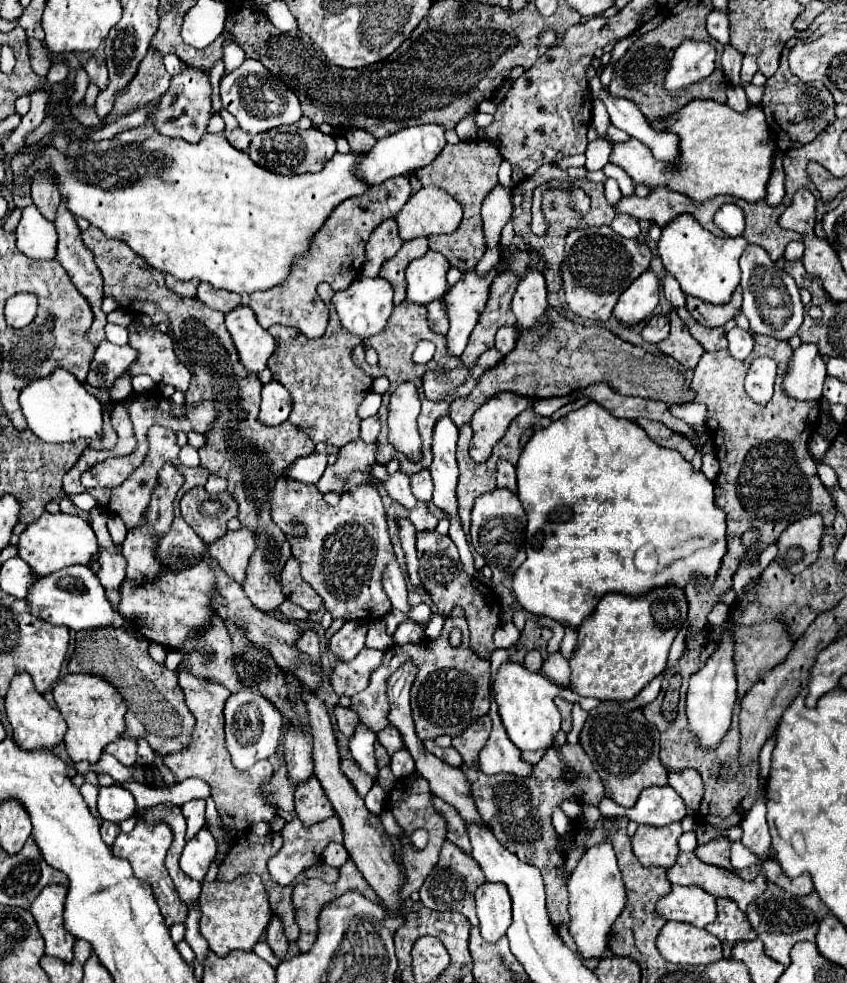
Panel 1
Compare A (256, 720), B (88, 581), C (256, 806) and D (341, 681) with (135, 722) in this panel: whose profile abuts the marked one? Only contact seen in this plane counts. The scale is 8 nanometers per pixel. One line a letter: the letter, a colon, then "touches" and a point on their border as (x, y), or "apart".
A: apart
B: touches (105, 626)
C: touches (191, 714)
D: apart

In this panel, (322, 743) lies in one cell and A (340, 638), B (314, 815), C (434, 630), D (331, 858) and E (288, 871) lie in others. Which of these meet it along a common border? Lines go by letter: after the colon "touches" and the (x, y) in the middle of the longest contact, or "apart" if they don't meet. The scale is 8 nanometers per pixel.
A: apart
B: touches (325, 793)
C: apart
D: touches (345, 849)
E: touches (341, 826)

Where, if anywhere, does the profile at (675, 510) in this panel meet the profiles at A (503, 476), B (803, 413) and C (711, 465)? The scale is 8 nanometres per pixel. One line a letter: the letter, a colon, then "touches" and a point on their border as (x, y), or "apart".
A: touches (516, 477)
B: touches (726, 541)
C: touches (706, 476)

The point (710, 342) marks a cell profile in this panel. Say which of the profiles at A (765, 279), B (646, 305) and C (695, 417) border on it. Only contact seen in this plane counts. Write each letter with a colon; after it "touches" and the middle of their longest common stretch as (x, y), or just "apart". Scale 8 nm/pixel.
A: apart
B: apart
C: apart

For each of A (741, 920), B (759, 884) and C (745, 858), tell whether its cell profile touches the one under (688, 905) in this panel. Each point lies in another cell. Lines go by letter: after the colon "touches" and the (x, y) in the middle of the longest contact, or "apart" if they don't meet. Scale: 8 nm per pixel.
A: touches (716, 913)
B: touches (696, 885)
C: apart

